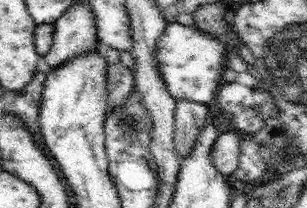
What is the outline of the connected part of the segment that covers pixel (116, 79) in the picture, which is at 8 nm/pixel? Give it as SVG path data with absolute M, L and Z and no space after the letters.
M99 42L98 51L107 61L107 88L108 88L108 111L113 108L123 107L125 100L134 91L134 71L123 66L119 60L120 51L105 43Z

